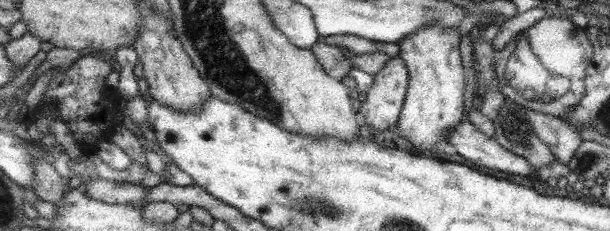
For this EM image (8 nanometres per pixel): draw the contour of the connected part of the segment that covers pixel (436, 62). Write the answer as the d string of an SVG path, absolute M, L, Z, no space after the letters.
M428 23L425 27L416 29L402 39L398 39L397 46L400 48L398 57L404 60L408 67L409 83L405 92L404 105L402 106L400 117L395 126L399 131L399 136L406 139L414 148L416 154L425 157L454 158L445 145L445 134L454 126L462 124L465 117L462 117L462 92L464 92L464 68L460 64L458 56L458 30L447 29L436 23Z

